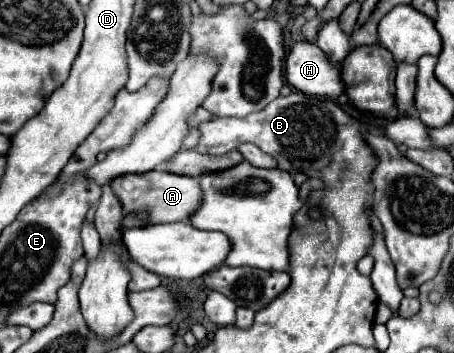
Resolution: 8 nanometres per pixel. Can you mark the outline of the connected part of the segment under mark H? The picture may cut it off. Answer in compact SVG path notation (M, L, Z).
M295 42L287 54L287 82L303 94L309 96L329 96L337 98L343 94L343 80L341 80L341 64L333 64L325 52L317 44L309 42Z

